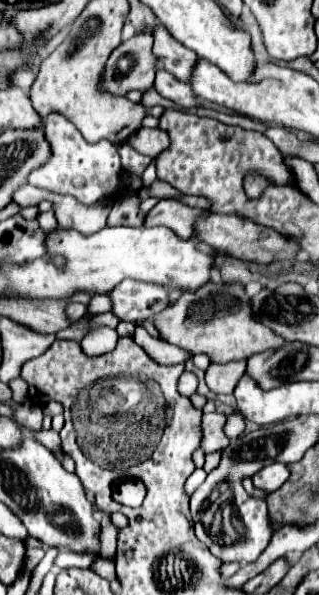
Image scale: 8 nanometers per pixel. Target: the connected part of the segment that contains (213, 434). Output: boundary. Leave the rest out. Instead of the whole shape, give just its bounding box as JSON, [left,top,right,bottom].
[201,413,229,453]

